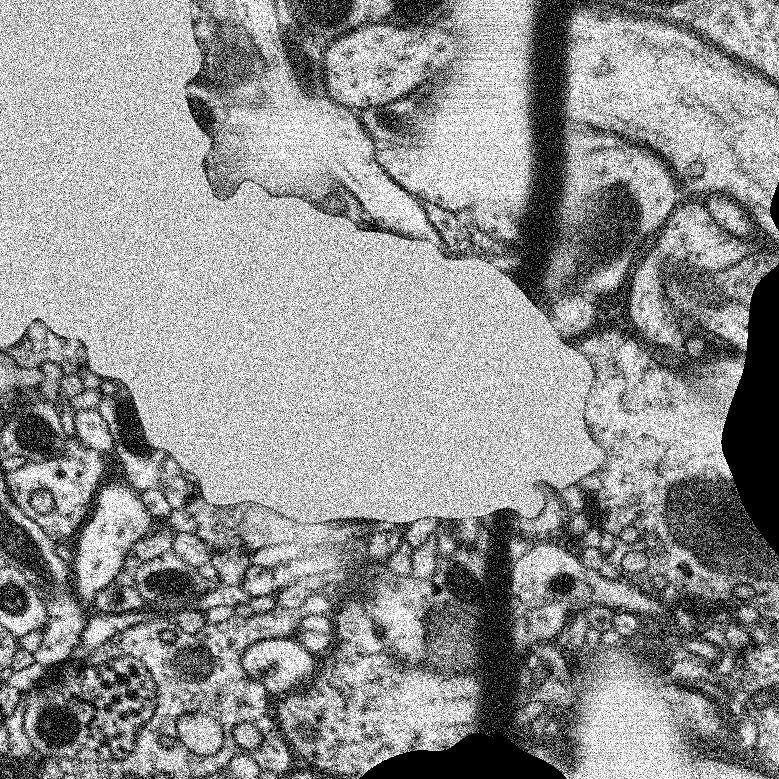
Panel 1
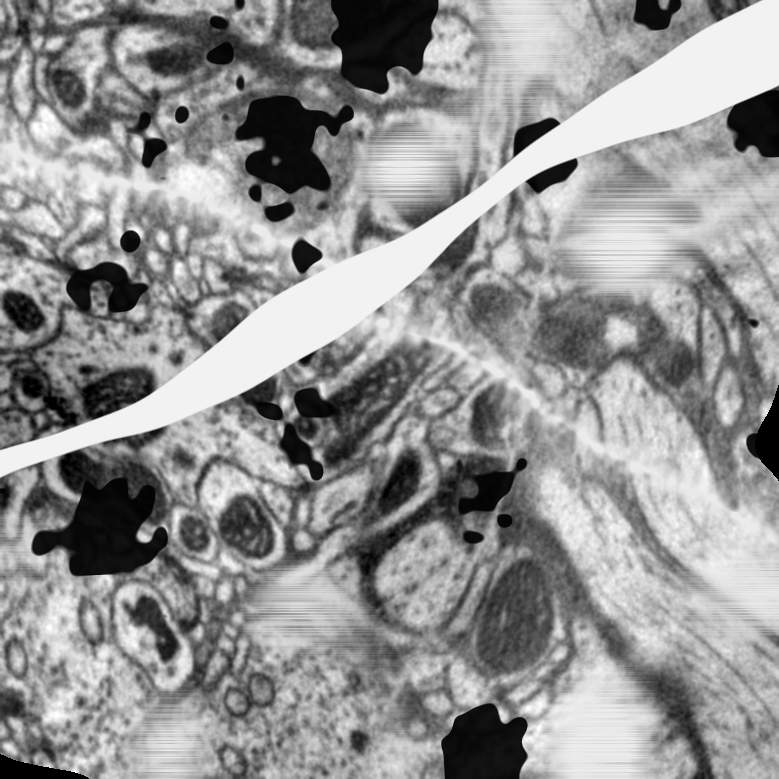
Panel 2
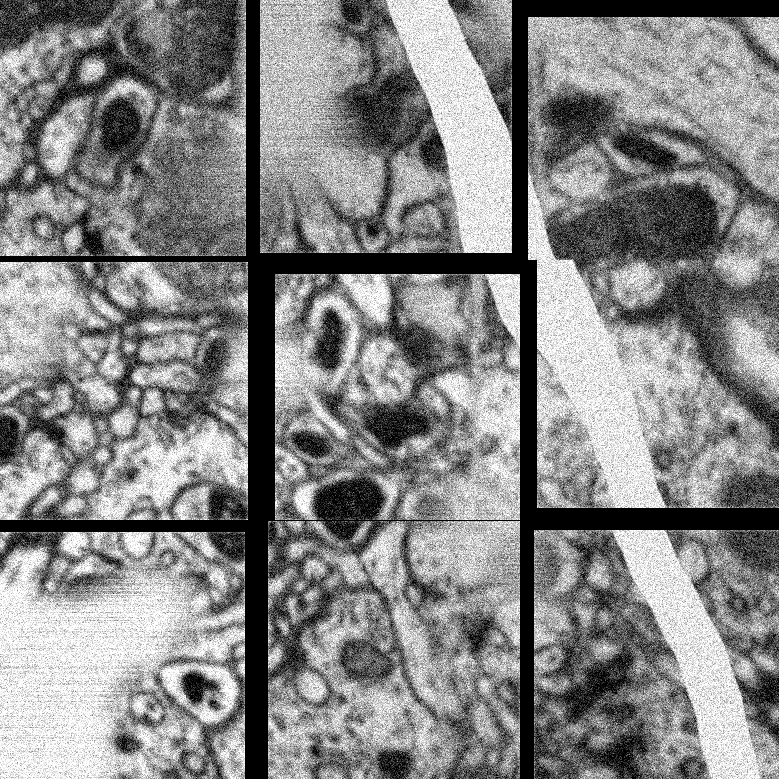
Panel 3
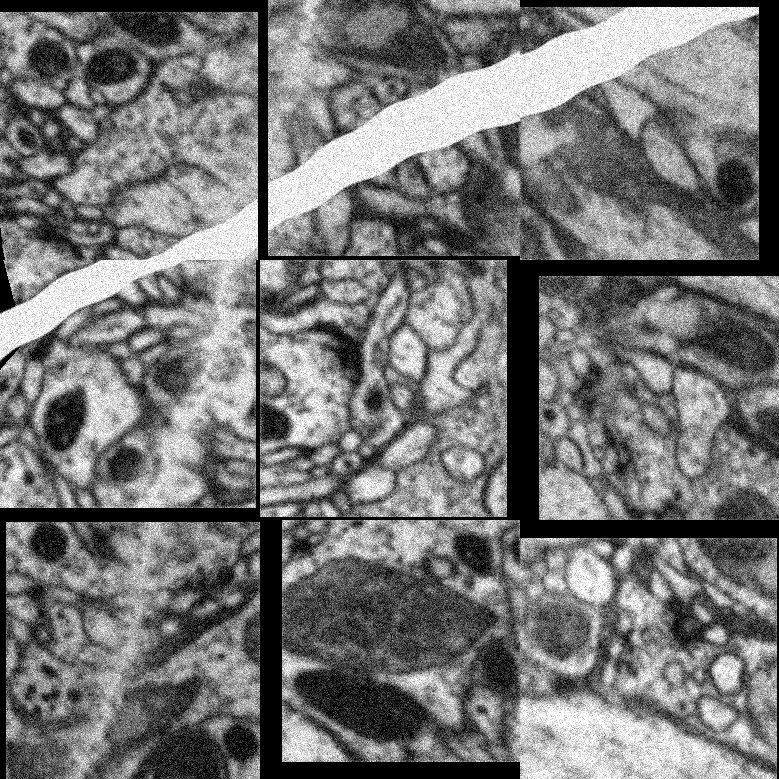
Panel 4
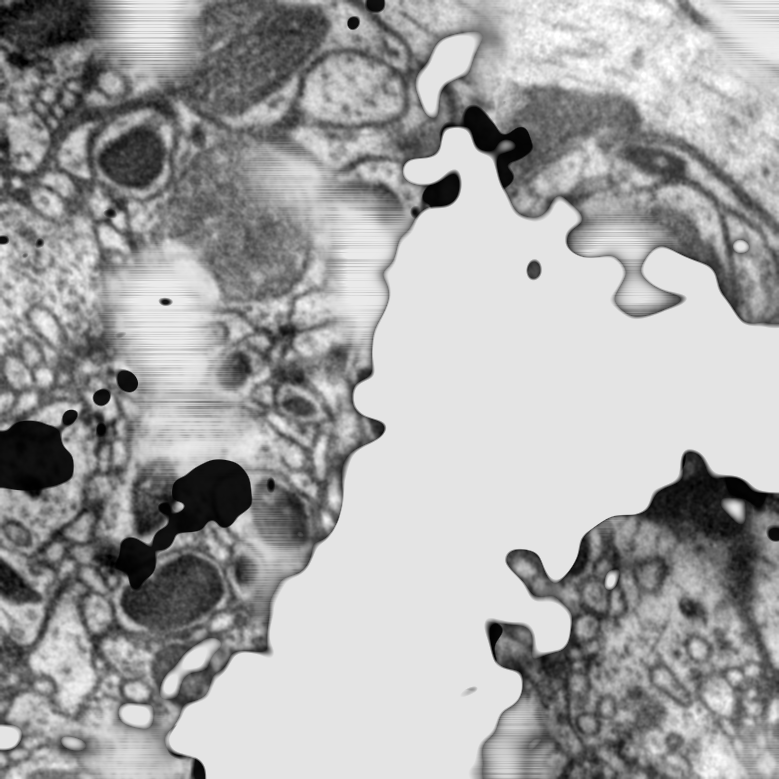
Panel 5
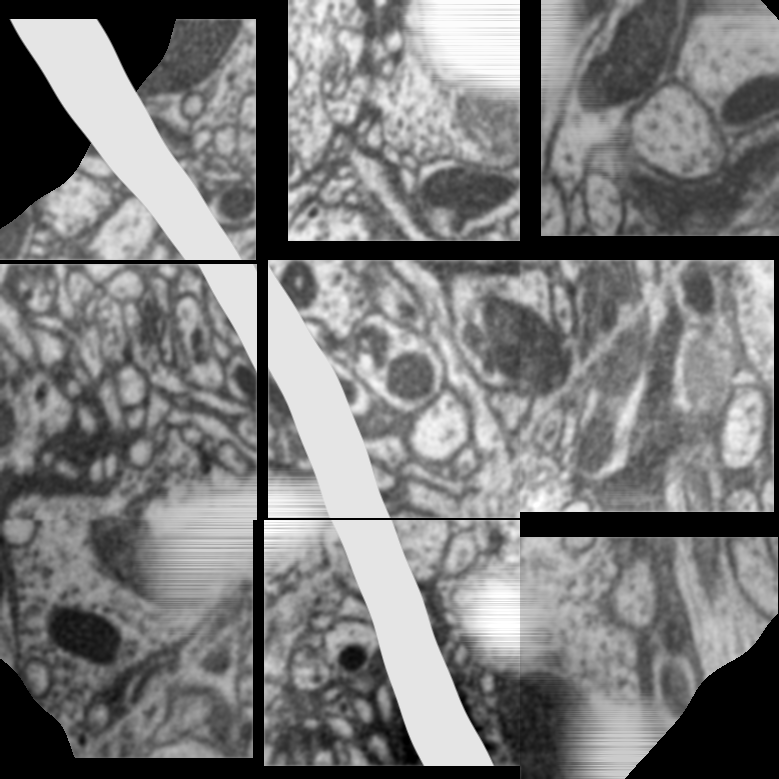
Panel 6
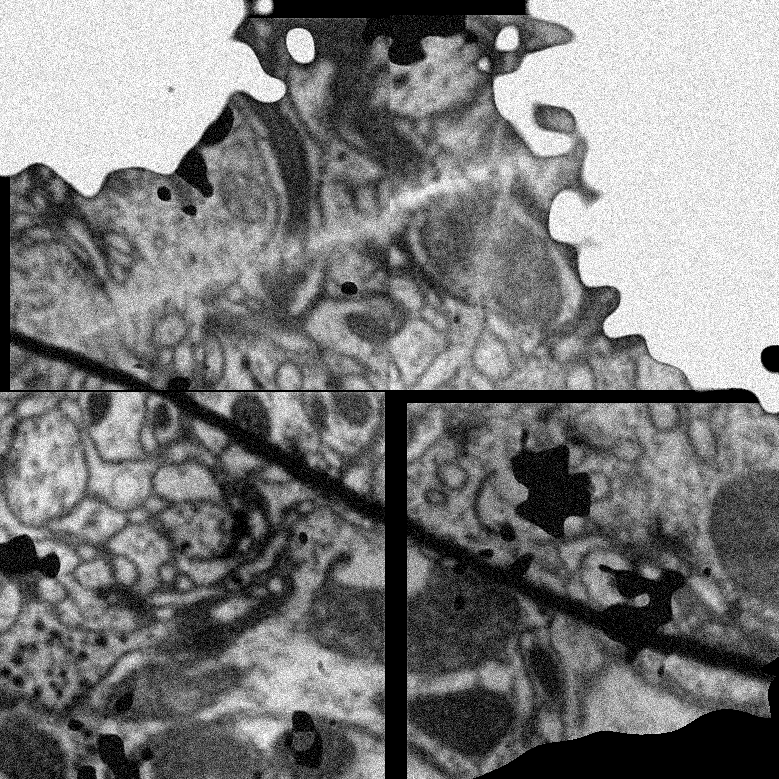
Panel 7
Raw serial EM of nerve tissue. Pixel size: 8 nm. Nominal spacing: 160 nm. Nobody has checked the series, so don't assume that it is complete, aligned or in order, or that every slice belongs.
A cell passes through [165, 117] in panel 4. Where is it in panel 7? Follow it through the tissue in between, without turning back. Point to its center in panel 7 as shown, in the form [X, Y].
[182, 248]

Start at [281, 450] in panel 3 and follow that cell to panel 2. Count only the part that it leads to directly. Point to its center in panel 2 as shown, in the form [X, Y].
[373, 391]

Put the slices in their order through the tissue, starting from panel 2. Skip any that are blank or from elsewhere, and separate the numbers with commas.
2, 5, 3, 1, 6, 7, 4

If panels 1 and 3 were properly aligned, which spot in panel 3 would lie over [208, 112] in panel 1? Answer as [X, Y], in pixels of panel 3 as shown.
[156, 102]

